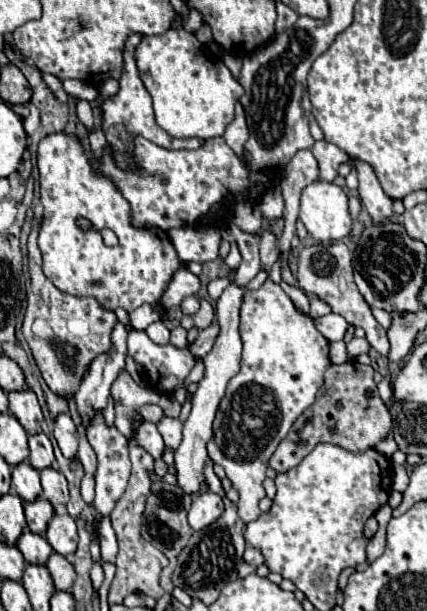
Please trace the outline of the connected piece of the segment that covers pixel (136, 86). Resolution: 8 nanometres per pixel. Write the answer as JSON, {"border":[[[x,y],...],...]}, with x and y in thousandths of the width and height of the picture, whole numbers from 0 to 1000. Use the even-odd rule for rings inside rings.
{"border":[[[307,56],[307,62],[297,65],[293,85],[288,85],[288,92],[293,92],[293,115],[288,115],[288,124],[283,124],[283,131],[279,131],[279,141],[283,141],[283,144],[279,144],[279,151],[274,151],[265,160],[251,160],[251,164],[241,167],[241,173],[237,173],[237,180],[241,180],[241,213],[246,213],[246,223],[251,223],[251,232],[255,232],[255,239],[265,242],[269,259],[274,259],[274,268],[279,268],[288,278],[316,272],[316,268],[311,268],[311,259],[307,259],[307,252],[302,252],[316,223],[340,223],[344,229],[363,232],[368,239],[396,242],[396,245],[405,245],[405,242],[466,242],[466,239],[475,236],[475,229],[466,229],[466,226],[429,226],[429,229],[405,226],[405,223],[396,223],[382,209],[368,206],[363,187],[358,187],[358,177],[354,177],[354,157],[349,157],[349,151],[340,147],[340,141],[335,141],[335,134],[330,134],[330,124],[326,124],[316,95],[311,95],[316,75],[326,72],[330,62],[335,62],[330,56]]]}

